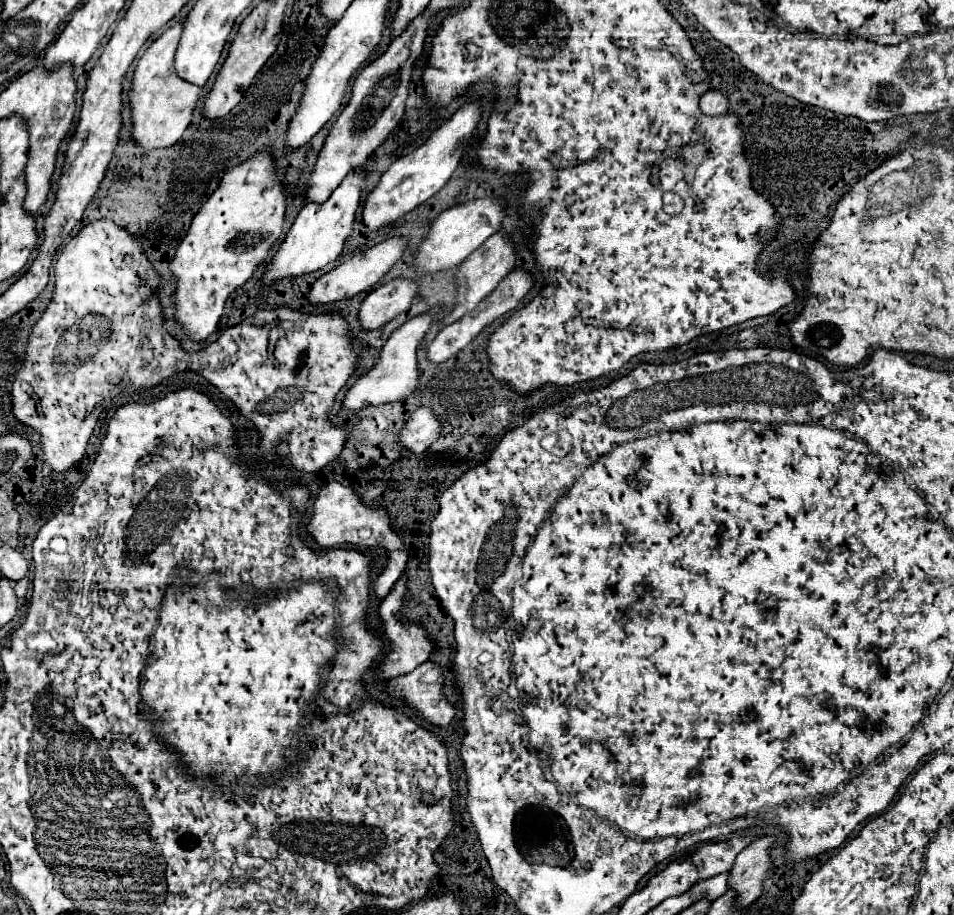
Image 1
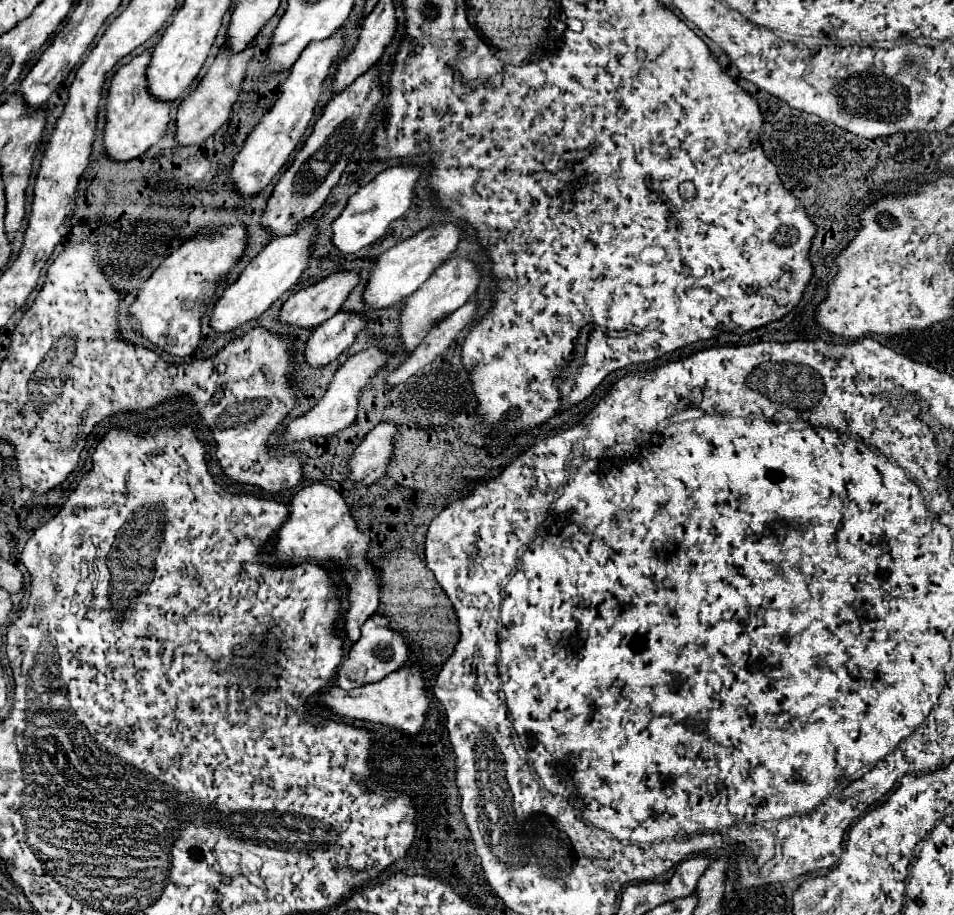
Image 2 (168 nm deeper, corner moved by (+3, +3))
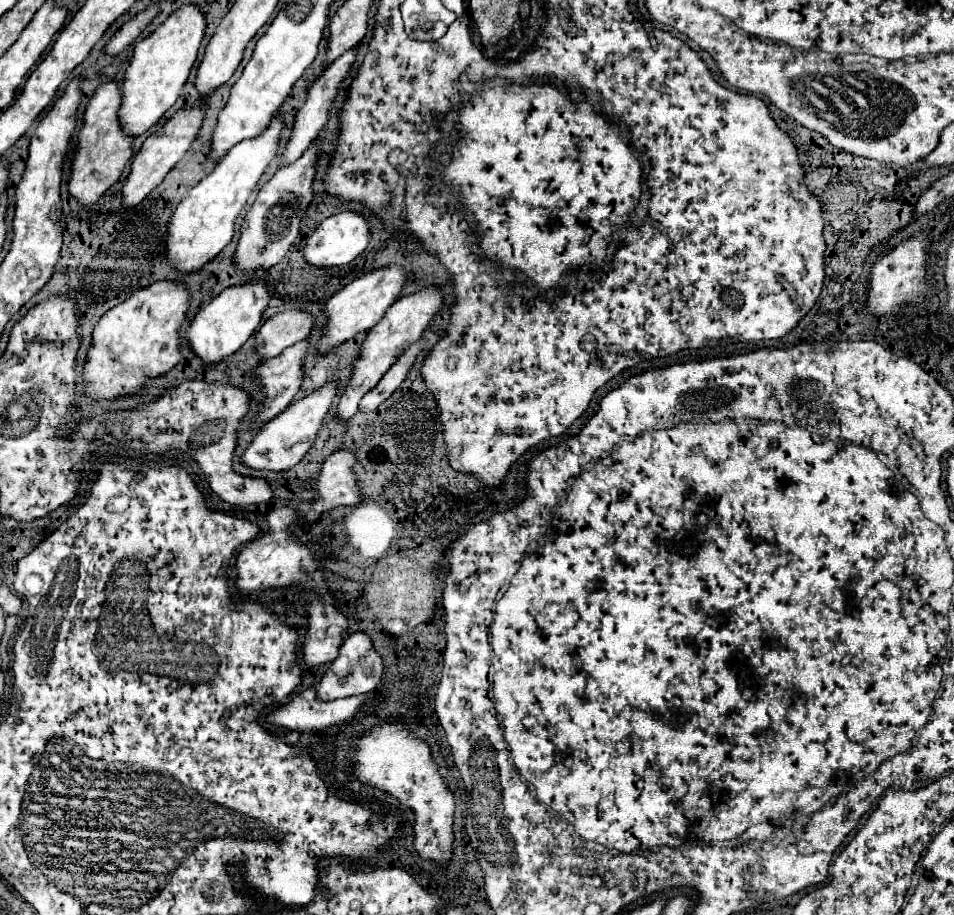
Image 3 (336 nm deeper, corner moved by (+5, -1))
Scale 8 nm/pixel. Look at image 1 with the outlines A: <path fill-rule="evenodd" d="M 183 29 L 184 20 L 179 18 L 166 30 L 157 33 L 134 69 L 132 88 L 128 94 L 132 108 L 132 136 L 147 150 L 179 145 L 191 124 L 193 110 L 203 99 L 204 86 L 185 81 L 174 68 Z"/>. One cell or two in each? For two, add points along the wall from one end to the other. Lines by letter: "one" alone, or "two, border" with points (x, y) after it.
A: one

